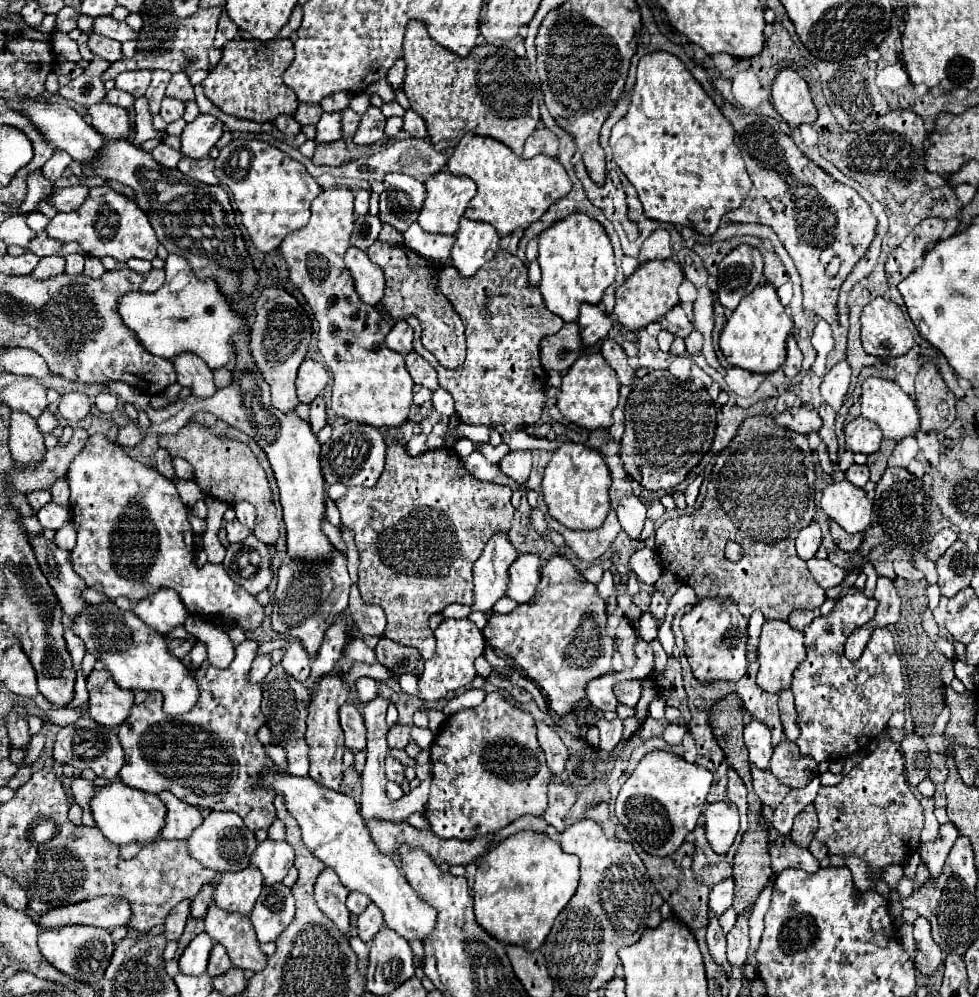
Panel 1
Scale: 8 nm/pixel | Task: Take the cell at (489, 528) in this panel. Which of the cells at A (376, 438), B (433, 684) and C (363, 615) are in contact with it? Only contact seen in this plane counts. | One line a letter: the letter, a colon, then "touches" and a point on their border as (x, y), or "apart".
A: touches (379, 476)
B: touches (434, 646)
C: touches (383, 613)

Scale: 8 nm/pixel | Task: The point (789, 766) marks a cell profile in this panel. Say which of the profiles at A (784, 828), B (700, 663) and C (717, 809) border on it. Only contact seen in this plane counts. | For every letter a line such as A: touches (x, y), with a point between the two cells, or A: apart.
A: touches (805, 784)
B: apart
C: apart

